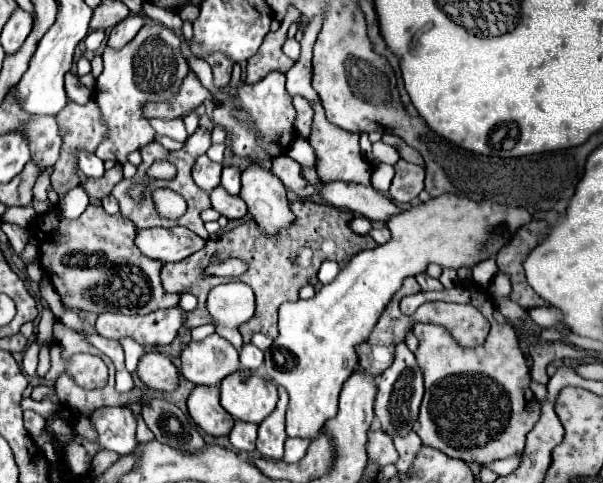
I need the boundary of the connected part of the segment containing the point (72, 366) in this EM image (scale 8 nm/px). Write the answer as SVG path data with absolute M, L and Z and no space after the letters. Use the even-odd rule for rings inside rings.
M57 344L57 352L51 354L51 370L47 372L45 380L49 384L55 384L55 380L67 374L73 378L73 382L85 390L103 388L107 384L107 366L99 356L91 354L73 354L69 360L61 356L61 346Z

